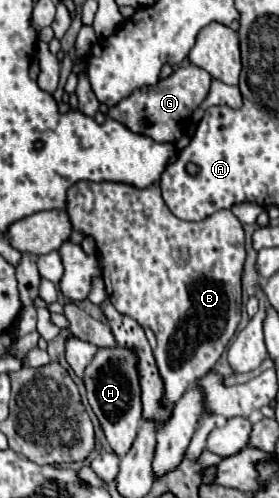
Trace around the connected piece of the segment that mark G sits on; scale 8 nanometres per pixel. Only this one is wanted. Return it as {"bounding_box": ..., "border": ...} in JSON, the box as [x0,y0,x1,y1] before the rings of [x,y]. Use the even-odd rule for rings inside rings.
{"bounding_box":[108,65,212,143],"border":[[[186,65],[176,69],[170,77],[158,81],[154,87],[140,87],[120,103],[108,109],[108,117],[128,127],[132,133],[146,133],[156,143],[178,143],[190,125],[192,113],[200,107],[204,97],[208,95],[212,77],[200,67]],[[146,119],[150,119],[150,127],[146,127]]]}

